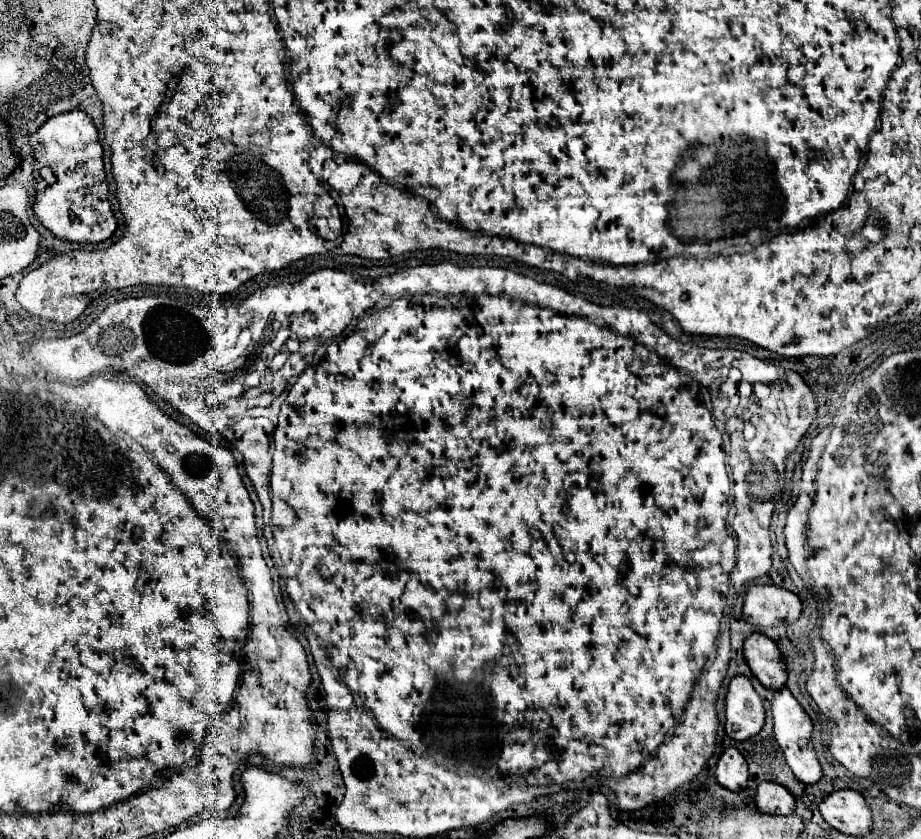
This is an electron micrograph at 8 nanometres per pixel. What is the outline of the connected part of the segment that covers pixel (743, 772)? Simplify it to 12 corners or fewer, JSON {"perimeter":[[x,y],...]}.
{"perimeter":[[737,748],[717,762],[717,782],[739,792],[747,786],[747,764]]}

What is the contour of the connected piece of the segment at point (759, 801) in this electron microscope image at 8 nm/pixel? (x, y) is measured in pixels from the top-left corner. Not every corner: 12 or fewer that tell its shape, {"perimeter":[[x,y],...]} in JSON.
{"perimeter":[[761,782],[755,804],[761,814],[791,814],[793,796],[775,782]]}

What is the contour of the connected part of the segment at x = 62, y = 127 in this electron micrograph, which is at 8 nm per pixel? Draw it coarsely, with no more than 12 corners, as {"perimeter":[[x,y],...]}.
{"perimeter":[[83,110],[49,118],[29,144],[55,184],[37,220],[69,242],[117,230],[103,148]]}

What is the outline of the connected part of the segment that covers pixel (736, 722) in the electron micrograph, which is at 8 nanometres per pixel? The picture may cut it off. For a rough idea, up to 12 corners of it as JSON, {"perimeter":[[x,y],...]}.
{"perimeter":[[733,676],[725,734],[747,740],[761,730],[763,702],[749,678]]}

